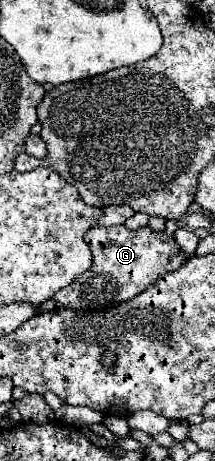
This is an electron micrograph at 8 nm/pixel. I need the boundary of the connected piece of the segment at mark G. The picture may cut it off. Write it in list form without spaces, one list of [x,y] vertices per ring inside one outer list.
[[[94,226],[86,232],[84,240],[92,250],[94,264],[70,286],[56,292],[54,300],[58,306],[72,306],[76,310],[100,310],[116,306],[138,296],[164,272],[176,270],[188,260],[182,248],[176,244],[174,236],[168,236],[166,232],[152,232],[148,226],[140,230],[128,230],[126,226]]]

